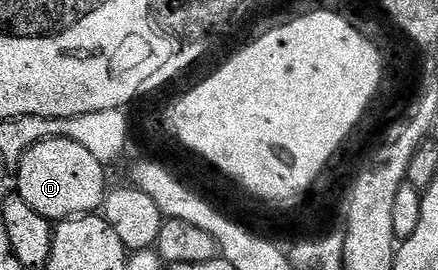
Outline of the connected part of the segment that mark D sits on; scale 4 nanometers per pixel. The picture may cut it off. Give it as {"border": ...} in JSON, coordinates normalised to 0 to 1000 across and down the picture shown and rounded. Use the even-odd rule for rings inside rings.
{"border":[[[112,515],[91,522],[55,567],[55,581],[41,600],[37,644],[41,644],[41,693],[37,715],[91,804],[116,819],[158,811],[171,796],[203,796],[221,785],[240,752],[247,719],[242,693],[244,622],[192,537],[174,537],[174,522],[153,515]]]}

